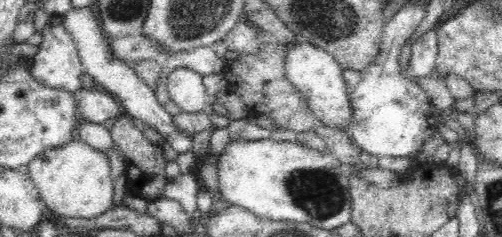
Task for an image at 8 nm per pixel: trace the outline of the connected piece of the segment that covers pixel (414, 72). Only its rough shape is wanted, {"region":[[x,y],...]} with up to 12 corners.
{"region":[[436,29],[412,44],[402,74],[411,82],[434,76],[438,55]]}

